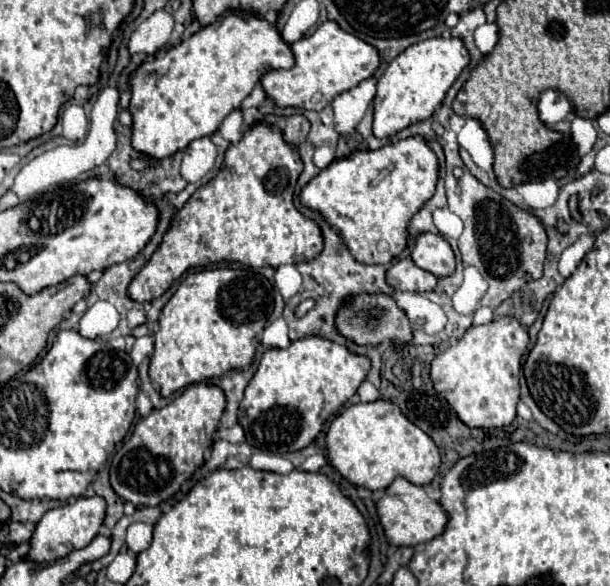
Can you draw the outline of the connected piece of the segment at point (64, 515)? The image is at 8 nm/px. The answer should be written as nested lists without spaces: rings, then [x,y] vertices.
[[[91,496],[91,498],[77,498],[65,506],[45,512],[45,516],[41,518],[41,522],[37,524],[37,528],[33,532],[33,538],[29,540],[29,544],[31,544],[29,560],[49,562],[49,560],[63,558],[73,550],[85,548],[97,536],[103,520],[105,520],[105,510],[107,510],[105,498]]]

